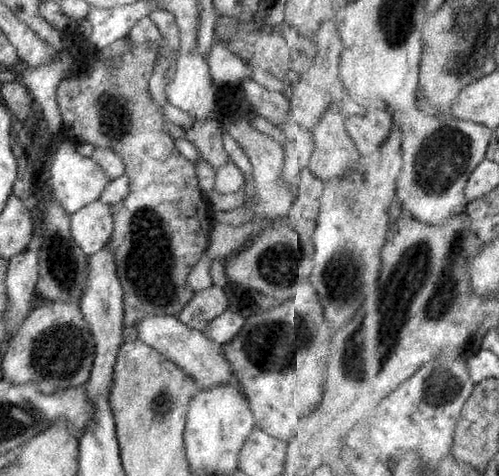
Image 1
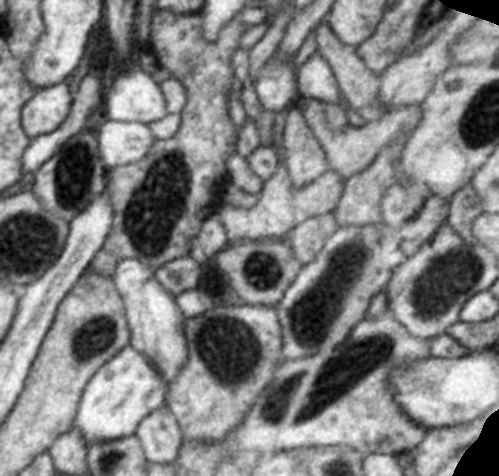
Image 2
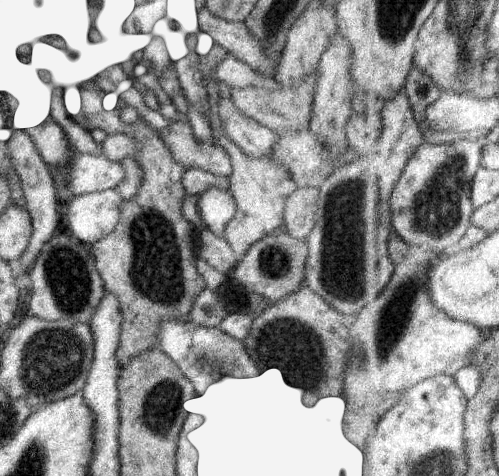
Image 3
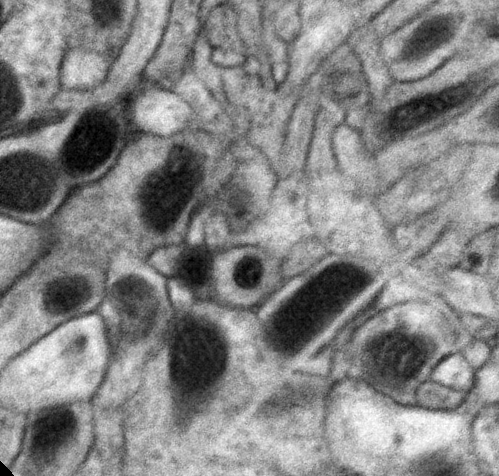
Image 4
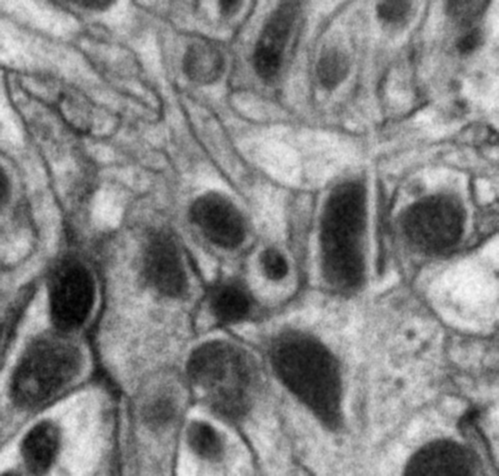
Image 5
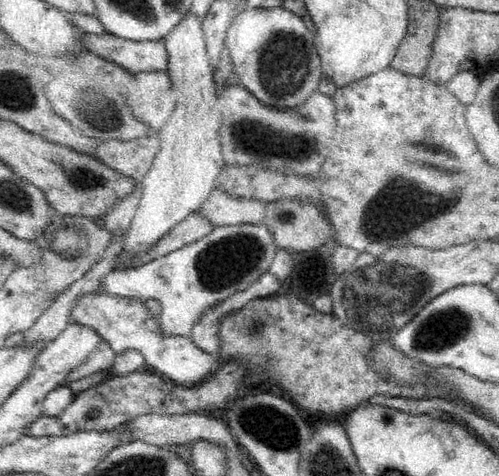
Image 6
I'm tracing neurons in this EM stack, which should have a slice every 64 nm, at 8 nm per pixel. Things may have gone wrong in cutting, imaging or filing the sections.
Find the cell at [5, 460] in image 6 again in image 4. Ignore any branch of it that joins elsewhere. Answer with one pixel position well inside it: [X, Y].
[154, 1]

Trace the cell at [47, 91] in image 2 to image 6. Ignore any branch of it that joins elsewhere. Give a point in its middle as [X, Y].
[210, 463]

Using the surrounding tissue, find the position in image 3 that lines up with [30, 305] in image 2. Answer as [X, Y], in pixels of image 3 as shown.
[91, 404]

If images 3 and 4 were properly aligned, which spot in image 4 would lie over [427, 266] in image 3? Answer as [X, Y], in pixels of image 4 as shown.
[354, 385]

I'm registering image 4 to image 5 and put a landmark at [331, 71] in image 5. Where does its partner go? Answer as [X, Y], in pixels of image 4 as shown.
[426, 180]

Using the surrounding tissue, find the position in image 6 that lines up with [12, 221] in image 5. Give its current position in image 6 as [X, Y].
[175, 464]

